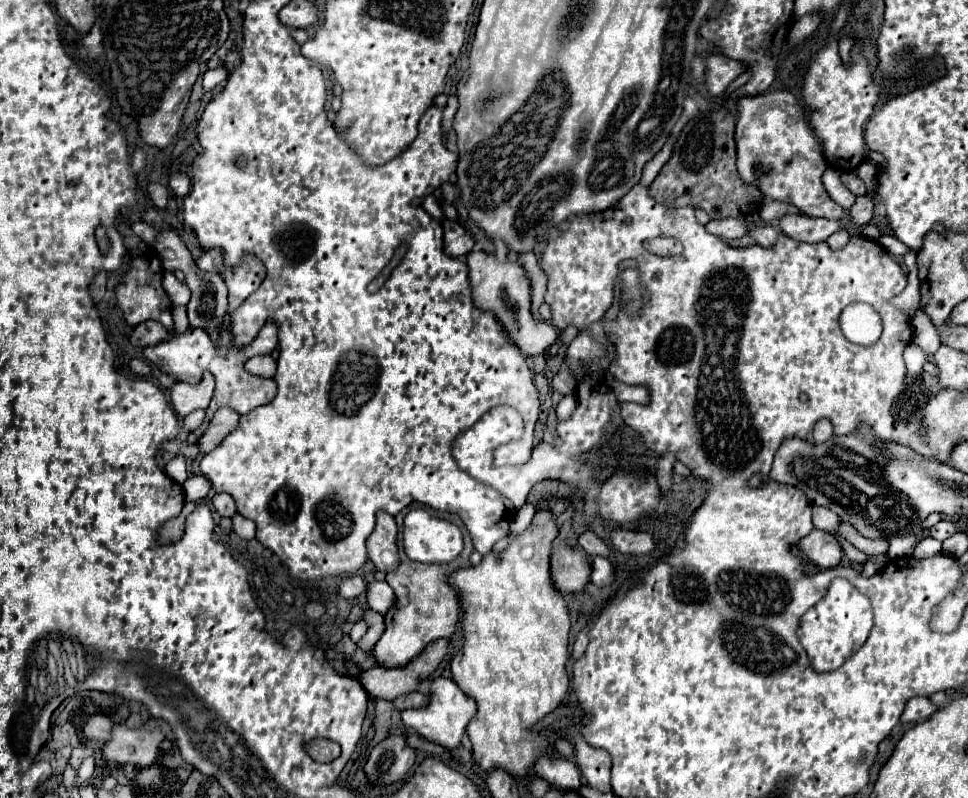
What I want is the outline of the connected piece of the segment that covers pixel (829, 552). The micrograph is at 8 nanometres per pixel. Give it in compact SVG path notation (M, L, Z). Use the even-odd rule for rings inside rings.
M813 529L807 537L803 537L799 541L801 551L809 557L809 561L813 561L815 565L819 565L821 569L833 569L839 565L841 557L843 557L843 549L839 545L839 541L827 533L827 531L819 531Z

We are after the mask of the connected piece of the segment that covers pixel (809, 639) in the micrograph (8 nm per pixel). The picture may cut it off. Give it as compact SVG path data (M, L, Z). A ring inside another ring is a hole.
M835 579L829 585L827 595L821 599L819 605L811 607L799 623L799 641L805 647L811 667L819 673L837 669L845 663L849 655L853 655L869 637L869 631L873 627L873 609L871 601L859 593L851 583L845 579Z

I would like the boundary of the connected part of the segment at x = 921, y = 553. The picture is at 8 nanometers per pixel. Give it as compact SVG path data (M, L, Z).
M923 537L923 539L917 543L913 557L925 559L925 557L931 557L931 555L937 555L937 553L941 553L941 541L937 541L937 539L933 539L933 537Z

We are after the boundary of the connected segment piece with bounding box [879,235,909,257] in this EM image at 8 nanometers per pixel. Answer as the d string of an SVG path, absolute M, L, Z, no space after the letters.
M883 235L883 237L879 237L879 243L881 243L891 255L895 255L895 257L899 257L899 255L903 255L903 253L909 251L909 249L907 249L897 237L893 237L893 235Z

